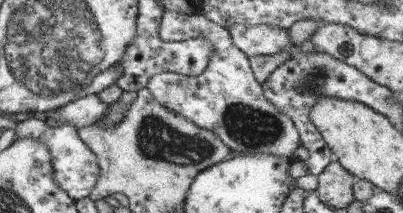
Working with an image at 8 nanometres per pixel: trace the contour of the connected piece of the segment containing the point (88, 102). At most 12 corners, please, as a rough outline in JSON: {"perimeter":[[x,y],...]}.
{"perimeter":[[97,93],[58,108],[52,117],[80,129],[96,124],[109,105]]}

